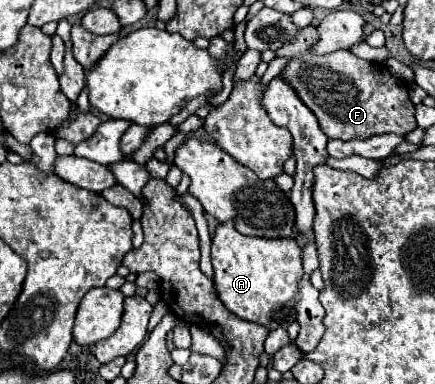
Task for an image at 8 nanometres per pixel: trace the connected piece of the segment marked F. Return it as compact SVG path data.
M315 26L301 28L293 40L277 50L277 56L291 58L283 70L283 78L297 90L301 102L317 116L321 130L329 138L353 140L387 132L405 136L417 128L415 106L409 100L409 90L387 70L387 66L361 60L353 52L327 56L305 54L305 46L309 46L313 38L317 38Z

